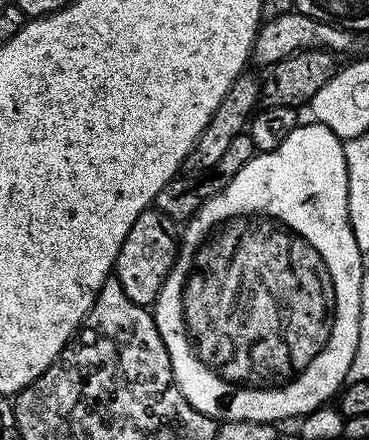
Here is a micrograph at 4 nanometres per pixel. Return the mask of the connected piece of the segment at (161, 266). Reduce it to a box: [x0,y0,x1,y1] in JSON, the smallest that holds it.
[114,209,178,308]

